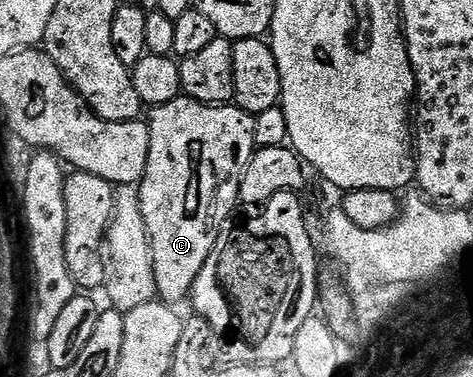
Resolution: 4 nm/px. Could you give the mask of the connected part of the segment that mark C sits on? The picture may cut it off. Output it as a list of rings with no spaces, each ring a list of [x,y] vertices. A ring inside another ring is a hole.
[[[181,95],[175,101],[170,101],[164,105],[154,106],[150,110],[150,113],[151,142],[149,143],[149,159],[143,172],[143,180],[138,184],[140,211],[141,215],[144,216],[145,225],[148,229],[148,239],[151,240],[152,267],[153,275],[156,276],[156,291],[158,296],[164,302],[178,303],[177,301],[181,300],[182,297],[184,300],[190,294],[197,275],[201,275],[201,267],[205,267],[205,259],[209,259],[209,255],[213,251],[217,239],[224,236],[225,229],[222,229],[222,225],[226,223],[227,216],[234,211],[235,205],[238,206],[240,204],[239,188],[241,187],[243,172],[246,170],[251,157],[254,156],[257,150],[256,118],[252,114],[241,111],[233,103],[226,105],[206,105],[186,95]]]

